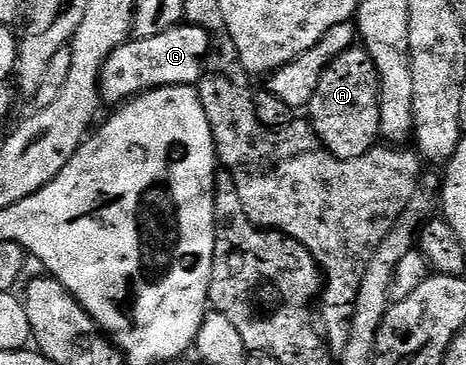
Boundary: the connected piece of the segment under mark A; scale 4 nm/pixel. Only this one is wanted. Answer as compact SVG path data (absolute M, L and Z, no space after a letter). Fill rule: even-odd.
M363 46L345 50L324 69L318 90L306 109L312 129L339 160L362 158L377 147L380 134L380 78L370 54Z

